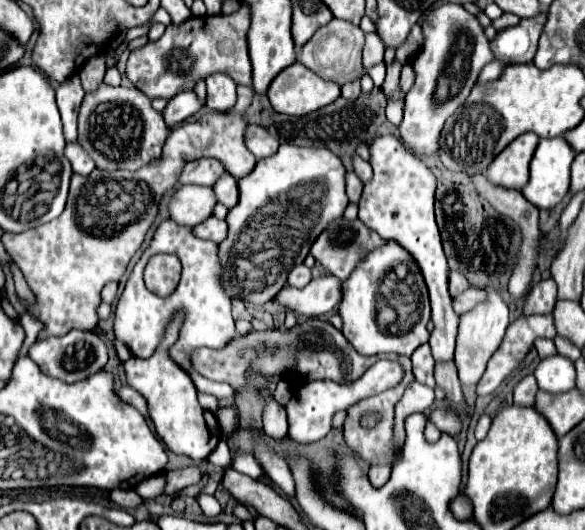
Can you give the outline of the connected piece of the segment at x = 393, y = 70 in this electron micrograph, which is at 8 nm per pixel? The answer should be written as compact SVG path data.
M393 61L393 65L387 65L387 77L381 89L389 101L405 99L405 93L399 91L399 71L401 71L401 65L397 61Z

